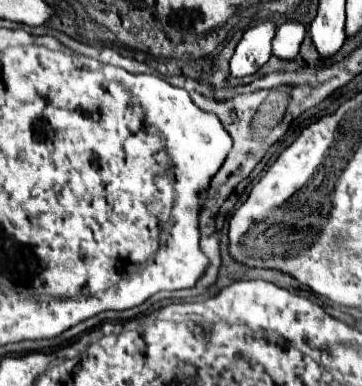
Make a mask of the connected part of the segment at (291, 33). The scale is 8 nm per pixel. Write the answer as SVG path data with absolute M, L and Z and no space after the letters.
M286 22L278 26L276 36L272 40L272 56L278 60L294 60L300 52L300 44L304 40L306 28L298 22Z

